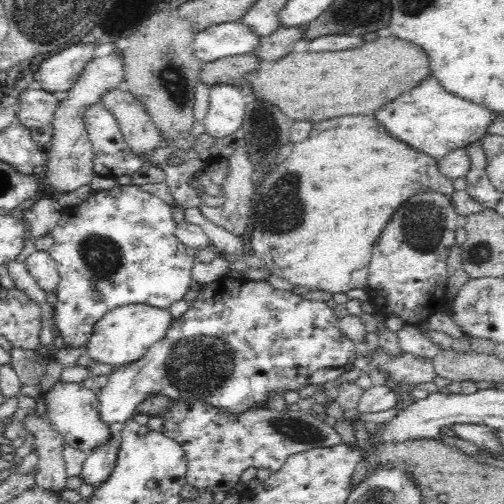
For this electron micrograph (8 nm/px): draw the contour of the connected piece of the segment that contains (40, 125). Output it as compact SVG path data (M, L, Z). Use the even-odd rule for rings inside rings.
M36 86L19 94L16 121L29 128L31 137L41 147L47 147L52 140L52 121L60 97Z

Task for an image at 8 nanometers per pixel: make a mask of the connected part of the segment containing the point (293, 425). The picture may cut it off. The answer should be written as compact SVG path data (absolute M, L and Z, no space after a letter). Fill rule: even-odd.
M174 401L171 408L165 414L156 415L164 419L162 433L182 446L187 459L186 484L198 489L217 492L231 492L240 482L242 473L250 468L268 469L278 472L283 468L288 456L306 452L314 448L332 448L341 444L341 437L333 426L326 424L319 415L311 415L304 410L292 412L292 410L276 411L271 408L251 409L239 416L230 415L218 411L214 406L201 401L180 402Z

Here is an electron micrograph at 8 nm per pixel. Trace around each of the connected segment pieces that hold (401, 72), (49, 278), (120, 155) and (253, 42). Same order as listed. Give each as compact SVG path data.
M393 34L386 37L377 37L371 42L364 42L360 48L338 52L310 52L296 53L292 50L280 60L262 62L260 70L246 74L247 84L252 89L251 97L265 100L278 107L292 120L309 120L317 123L339 116L366 116L378 111L380 106L398 98L403 92L419 85L422 80L430 78L429 56L419 46L411 42L400 40Z
M36 250L27 257L23 266L27 267L36 284L46 293L57 290L60 273L48 251Z
M102 103L90 105L85 112L84 122L88 138L93 144L93 165L97 176L133 175L145 164L125 143L117 118L103 107Z
M240 21L215 24L194 35L194 56L199 63L250 54L259 43L257 34Z

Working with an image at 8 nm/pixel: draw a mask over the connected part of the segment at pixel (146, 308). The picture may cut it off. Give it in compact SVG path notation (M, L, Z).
M129 304L114 308L94 324L92 336L85 345L86 352L93 362L110 364L114 368L137 361L153 344L162 340L172 321L168 309L146 304Z

